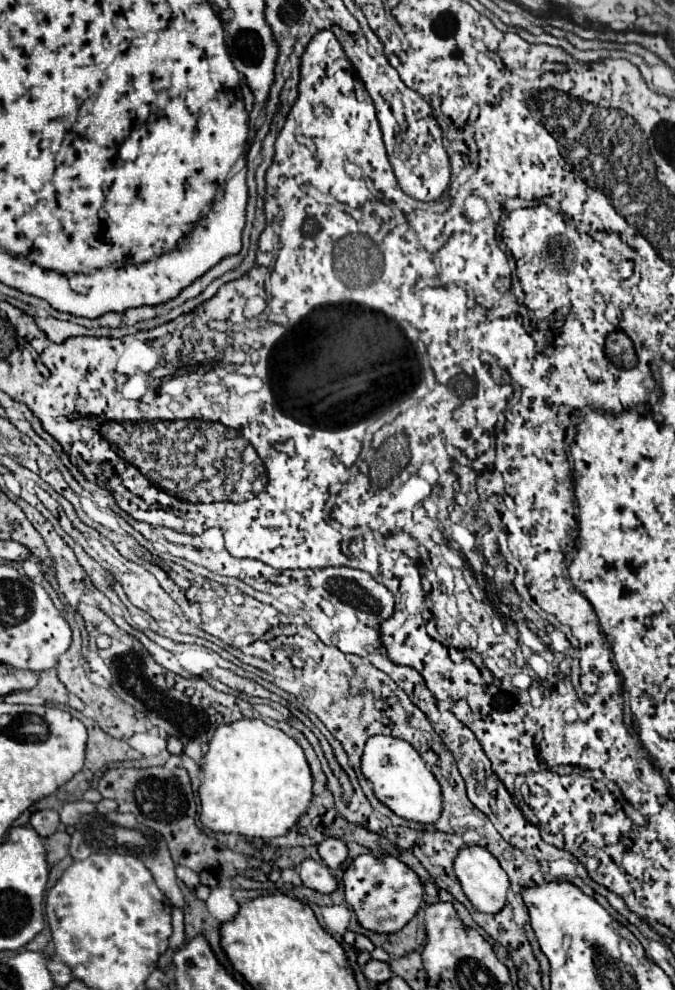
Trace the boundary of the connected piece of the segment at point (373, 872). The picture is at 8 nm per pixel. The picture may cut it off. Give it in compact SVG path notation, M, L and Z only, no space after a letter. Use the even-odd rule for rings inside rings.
M358 855L344 871L342 883L346 903L354 909L358 923L374 933L398 933L418 913L422 905L424 887L418 875L394 855Z

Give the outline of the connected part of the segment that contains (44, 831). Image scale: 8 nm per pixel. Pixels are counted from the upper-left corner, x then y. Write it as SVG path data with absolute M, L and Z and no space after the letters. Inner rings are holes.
M44 809L44 811L36 811L32 813L30 817L30 825L34 827L34 831L40 835L40 837L50 837L58 825L60 825L60 817L56 811L52 809Z

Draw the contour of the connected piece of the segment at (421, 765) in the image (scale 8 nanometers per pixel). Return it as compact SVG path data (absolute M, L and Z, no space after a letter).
M384 735L370 737L362 751L360 769L364 777L372 783L378 801L390 807L398 817L418 823L434 823L440 817L442 809L440 785L436 783L434 775L428 771L426 763L410 743Z

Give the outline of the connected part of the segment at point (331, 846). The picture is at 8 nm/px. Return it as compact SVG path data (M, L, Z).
M328 837L318 845L318 855L332 869L336 869L346 859L346 853L348 853L348 849L346 849L344 841L334 839L334 837Z

